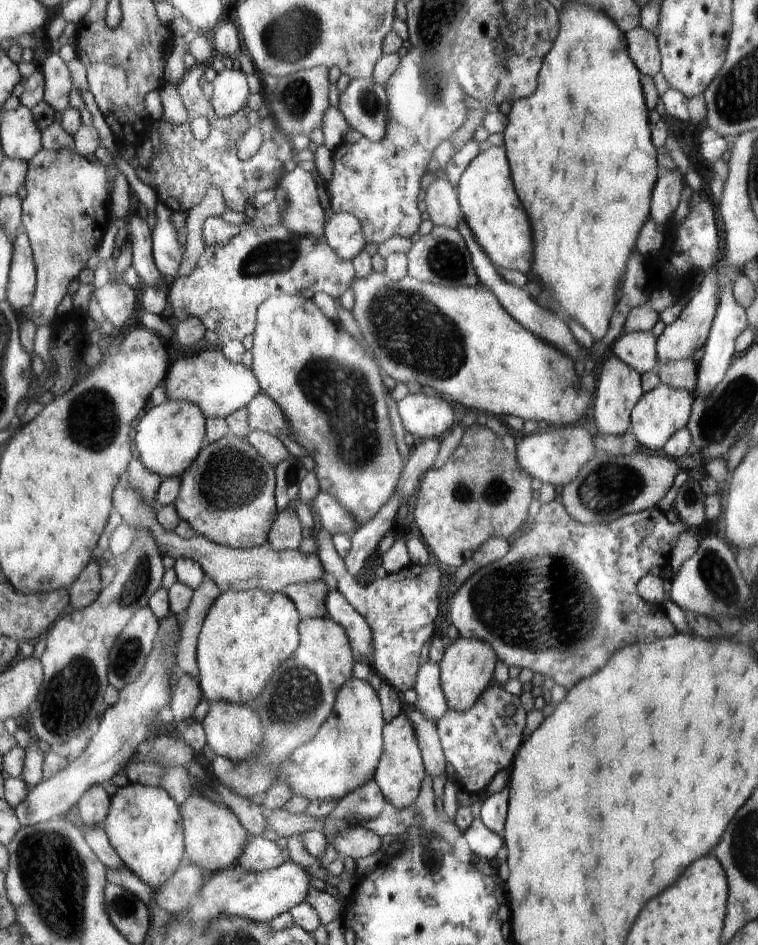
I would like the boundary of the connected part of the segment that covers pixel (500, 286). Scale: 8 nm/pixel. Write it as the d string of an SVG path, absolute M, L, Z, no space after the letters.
M464 222L458 226L460 232L464 232L464 240L468 242L468 246L471 248L471 257L474 261L475 271L480 277L481 285L486 289L491 289L495 293L495 297L499 300L499 303L503 305L505 309L510 313L513 318L516 316L516 320L520 320L520 324L524 328L528 328L528 332L536 332L536 336L540 336L542 340L548 340L548 344L556 344L556 348L564 348L564 352L568 352L570 356L576 356L580 358L580 350L578 350L578 344L574 340L574 336L570 334L568 326L550 310L542 308L542 305L538 305L531 300L524 290L515 287L508 283L504 278L500 276L497 271L497 267L492 264L489 256L483 251L483 248L478 244L475 234L471 231L471 228Z

